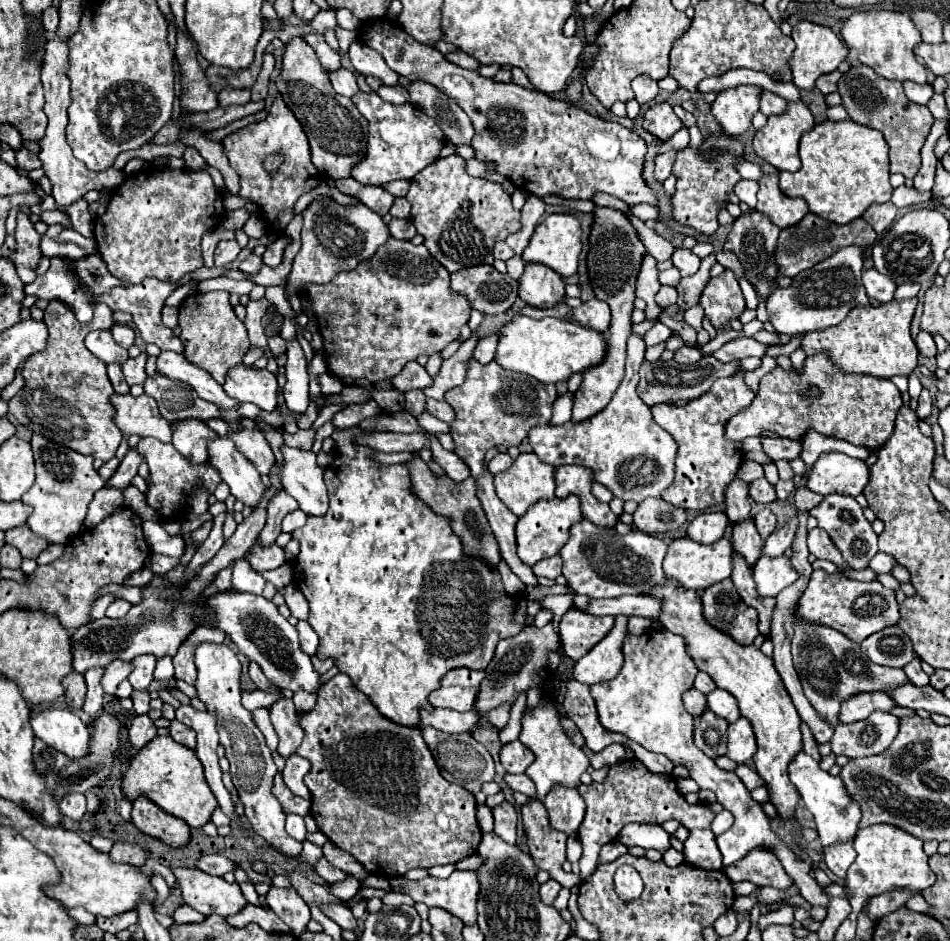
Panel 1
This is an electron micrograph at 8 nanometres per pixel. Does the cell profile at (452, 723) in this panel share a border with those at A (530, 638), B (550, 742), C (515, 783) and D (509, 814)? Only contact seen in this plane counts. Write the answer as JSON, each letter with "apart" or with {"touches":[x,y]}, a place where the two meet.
{"A":{"touches":[478,712]},"B":"apart","C":"apart","D":"apart"}

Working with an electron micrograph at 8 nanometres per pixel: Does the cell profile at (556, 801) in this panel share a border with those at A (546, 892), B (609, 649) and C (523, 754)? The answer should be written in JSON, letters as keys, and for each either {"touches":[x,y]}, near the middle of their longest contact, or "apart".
{"A":"apart","B":"apart","C":"apart"}

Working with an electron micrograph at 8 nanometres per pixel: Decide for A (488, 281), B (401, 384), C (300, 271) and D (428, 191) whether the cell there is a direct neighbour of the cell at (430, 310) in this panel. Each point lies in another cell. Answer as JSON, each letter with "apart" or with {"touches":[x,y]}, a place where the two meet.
{"A":{"touches":[458,294]},"B":{"touches":[402,368]},"C":{"touches":[344,271]},"D":{"touches":[436,259]}}

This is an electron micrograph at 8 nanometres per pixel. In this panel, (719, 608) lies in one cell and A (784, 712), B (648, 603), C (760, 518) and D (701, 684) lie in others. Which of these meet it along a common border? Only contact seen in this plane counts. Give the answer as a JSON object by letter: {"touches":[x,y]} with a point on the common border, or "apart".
{"A":{"touches":[717,628]},"B":"apart","C":"apart","D":"apart"}

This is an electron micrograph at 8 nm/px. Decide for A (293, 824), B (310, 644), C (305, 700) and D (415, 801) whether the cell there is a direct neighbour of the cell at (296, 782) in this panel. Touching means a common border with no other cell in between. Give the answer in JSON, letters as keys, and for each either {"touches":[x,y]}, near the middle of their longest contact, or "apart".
{"A":"apart","B":"apart","C":"apart","D":{"touches":[306,773]}}

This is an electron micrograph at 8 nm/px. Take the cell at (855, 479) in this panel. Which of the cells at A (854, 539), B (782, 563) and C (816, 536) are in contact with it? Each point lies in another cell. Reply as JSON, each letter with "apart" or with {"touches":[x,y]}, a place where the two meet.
{"A":{"touches":[840,494]},"B":"apart","C":"apart"}

